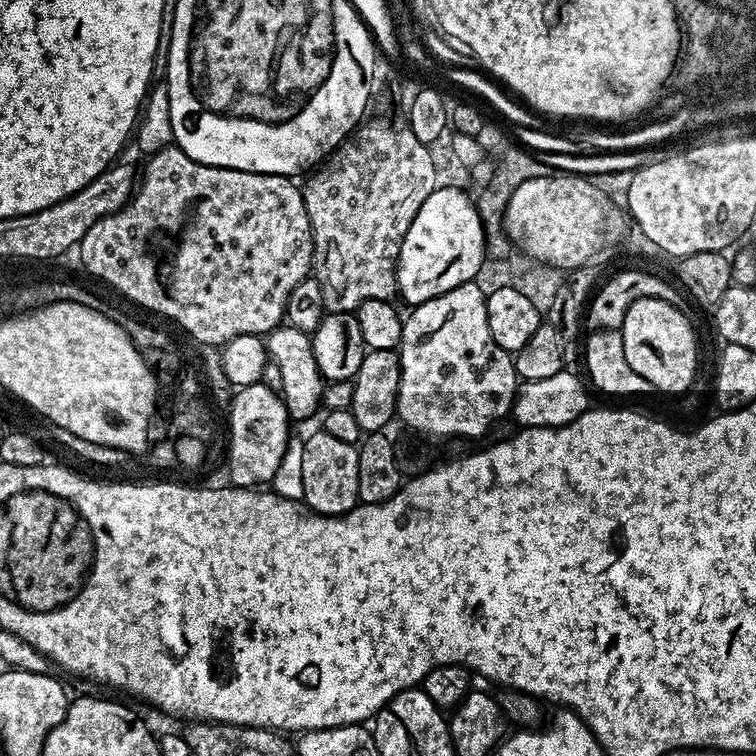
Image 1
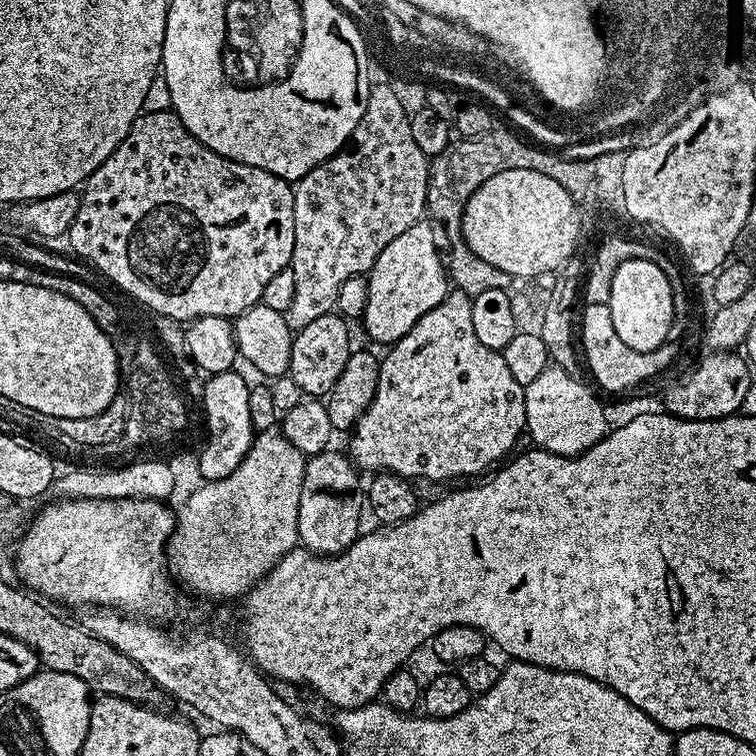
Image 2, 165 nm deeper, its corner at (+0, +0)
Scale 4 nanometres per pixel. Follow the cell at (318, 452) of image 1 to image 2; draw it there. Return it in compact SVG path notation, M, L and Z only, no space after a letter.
M325 450L307 457L300 477L296 534L299 543L318 556L334 556L337 552L345 552L362 532L361 473L345 453L344 457L342 453L332 451Z

